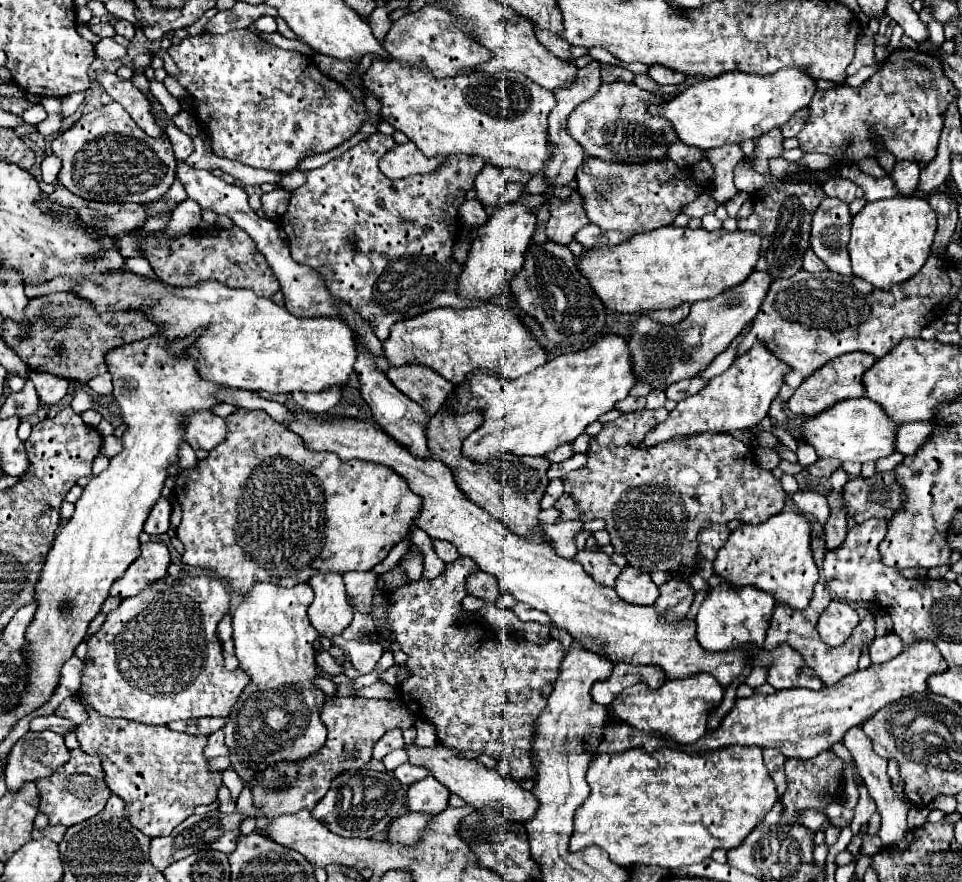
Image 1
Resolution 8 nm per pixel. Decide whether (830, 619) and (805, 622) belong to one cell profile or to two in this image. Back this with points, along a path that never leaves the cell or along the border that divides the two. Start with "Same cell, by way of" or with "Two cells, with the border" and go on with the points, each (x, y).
Two cells, with the border (832, 597), (829, 606), (818, 618), (816, 628), (821, 639), (827, 645), (835, 647)

